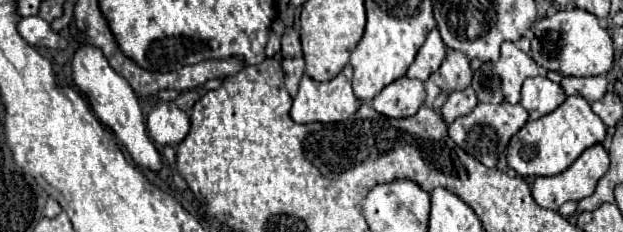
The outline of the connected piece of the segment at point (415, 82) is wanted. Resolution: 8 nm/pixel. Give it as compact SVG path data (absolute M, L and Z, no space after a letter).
M401 77L387 85L371 103L387 117L411 117L425 101L425 89L419 79Z

